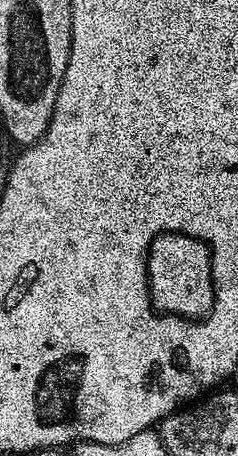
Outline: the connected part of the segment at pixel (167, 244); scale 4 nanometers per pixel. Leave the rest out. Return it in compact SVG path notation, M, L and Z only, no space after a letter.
M161 233L149 248L147 275L156 312L186 319L200 319L209 313L213 305L213 268L204 241L182 233Z

